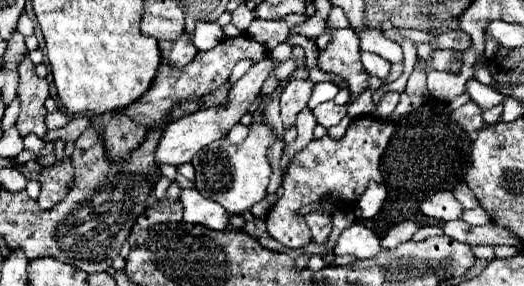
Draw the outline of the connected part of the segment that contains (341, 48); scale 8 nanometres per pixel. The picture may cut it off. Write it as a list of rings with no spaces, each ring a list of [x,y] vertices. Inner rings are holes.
[[[349,28],[333,32],[333,44],[329,44],[319,54],[317,68],[345,78],[351,86],[353,98],[357,98],[363,90],[367,90],[369,80],[371,80],[371,76],[365,72],[365,68],[361,64],[359,38]]]

